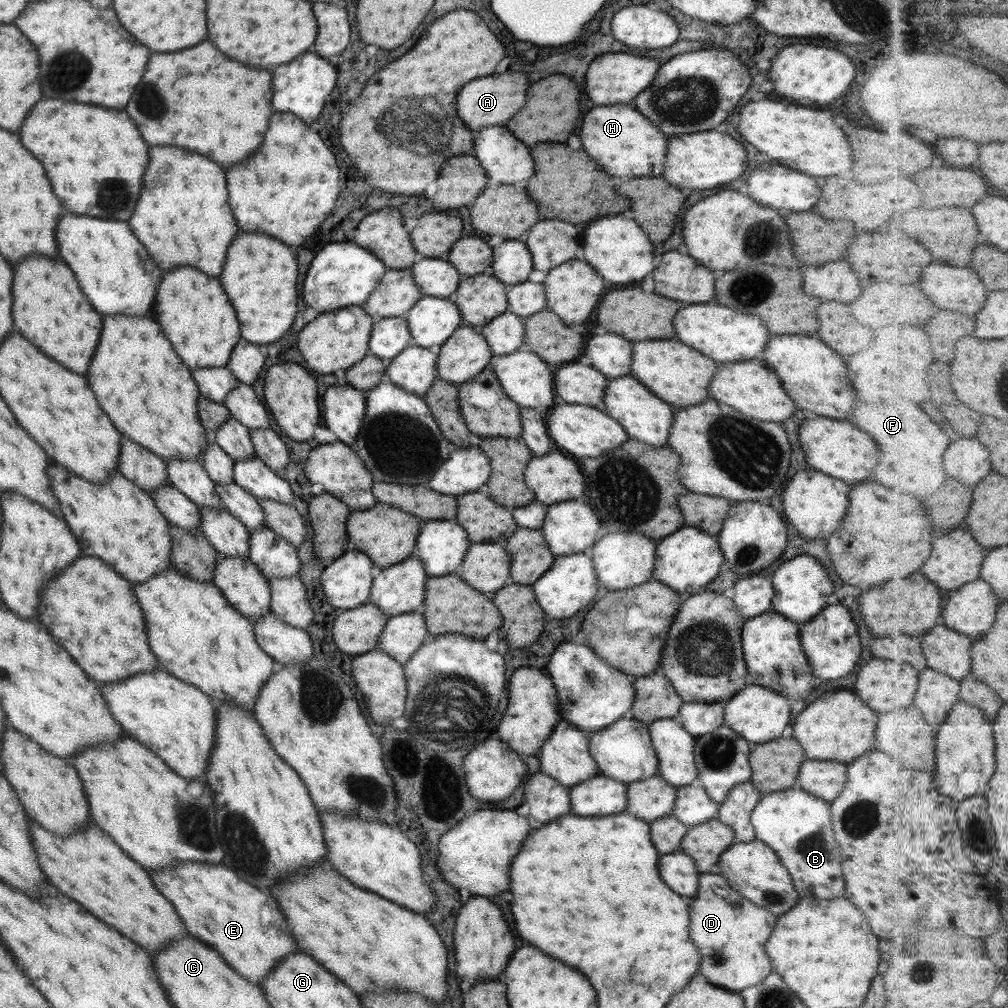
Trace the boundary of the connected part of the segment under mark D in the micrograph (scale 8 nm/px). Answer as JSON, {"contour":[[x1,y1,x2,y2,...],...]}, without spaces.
{"contour":[[716,871,709,873,698,873,696,893,689,902,689,940,697,948,699,954,699,974,709,980,709,984,738,992,751,985,757,984,771,972,769,960,763,945,767,942,767,936,771,934,771,928,775,926,774,914,764,908,755,906,749,900,743,898,737,891,728,886,728,882]]}

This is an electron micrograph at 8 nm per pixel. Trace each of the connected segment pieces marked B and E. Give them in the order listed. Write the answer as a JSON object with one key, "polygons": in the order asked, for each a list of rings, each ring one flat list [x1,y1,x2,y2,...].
{"polygons":[[[796,785,775,792,760,793,757,804,751,812,749,823,753,827,754,838,766,844,778,856,778,862,786,868,799,897,809,896,831,900,844,896,840,848,835,842,832,829,830,803,814,797]],[[179,862,177,866,149,870,147,874,153,886,157,888,157,892,167,902,171,902,177,916,183,920,185,928,189,930,189,934,195,936,197,940,203,940,209,948,215,948,215,952,219,952,223,960,235,972,239,972,239,976,243,976,247,982,257,984,269,970,275,967,275,964,279,964,279,958,295,950,287,924,275,906,275,900,269,894,263,894,257,888,249,886,247,882,239,880,235,872,231,872,229,868,219,866,219,864,203,864,203,862,201,864,199,862]]]}

